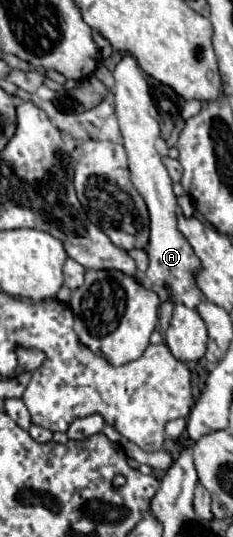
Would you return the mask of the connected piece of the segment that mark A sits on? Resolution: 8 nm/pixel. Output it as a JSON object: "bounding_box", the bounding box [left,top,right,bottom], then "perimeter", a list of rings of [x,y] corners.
{"bounding_box":[114,56,202,308],"perimeter":[[[124,56],[116,68],[114,68],[114,104],[116,104],[116,116],[124,138],[124,148],[128,154],[128,166],[130,166],[130,180],[140,192],[140,196],[146,200],[148,212],[150,212],[150,240],[148,240],[148,258],[150,266],[146,270],[146,280],[158,286],[158,280],[162,278],[166,288],[170,288],[172,300],[182,302],[188,308],[196,308],[202,302],[202,292],[196,286],[196,276],[202,270],[200,260],[196,258],[192,246],[178,230],[176,220],[176,196],[172,192],[172,180],[168,176],[168,170],[164,168],[160,154],[156,152],[156,140],[160,136],[158,122],[148,114],[148,108],[152,104],[150,90],[144,78],[142,68],[136,64],[132,56]]]}

